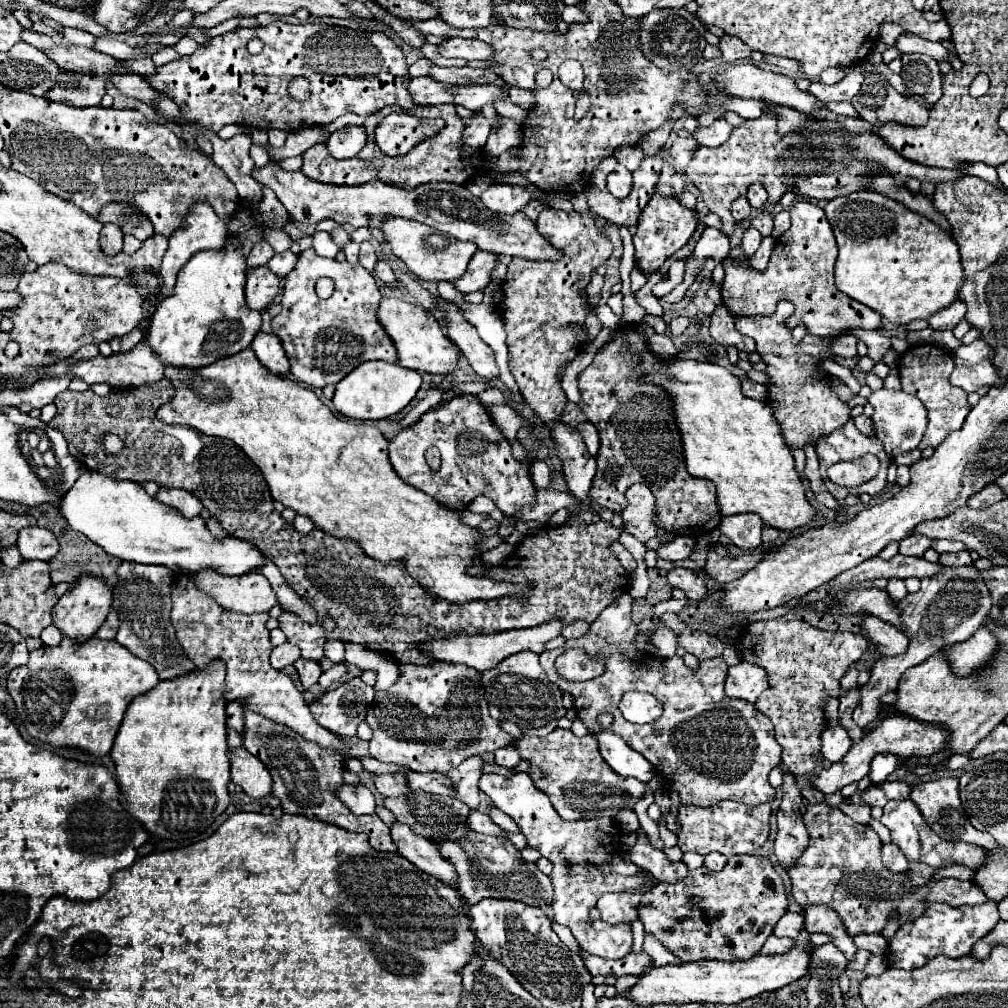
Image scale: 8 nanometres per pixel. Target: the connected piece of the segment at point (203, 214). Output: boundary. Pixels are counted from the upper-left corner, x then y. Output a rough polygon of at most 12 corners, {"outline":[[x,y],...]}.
{"outline":[[197,203],[169,237],[157,301],[177,281],[181,263],[203,249],[223,249],[225,223]]}

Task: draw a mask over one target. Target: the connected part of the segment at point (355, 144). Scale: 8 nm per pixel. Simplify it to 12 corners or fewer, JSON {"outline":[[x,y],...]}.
{"outline":[[363,125],[331,133],[327,149],[337,159],[355,157],[365,147]]}

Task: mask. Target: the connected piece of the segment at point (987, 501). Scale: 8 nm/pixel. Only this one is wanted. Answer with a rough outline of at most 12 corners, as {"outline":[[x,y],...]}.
{"outline":[[987,485],[969,497],[969,507],[989,507],[1005,495],[997,485]]}

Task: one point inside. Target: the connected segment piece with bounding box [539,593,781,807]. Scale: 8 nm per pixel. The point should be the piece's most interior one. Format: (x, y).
(709, 747)

